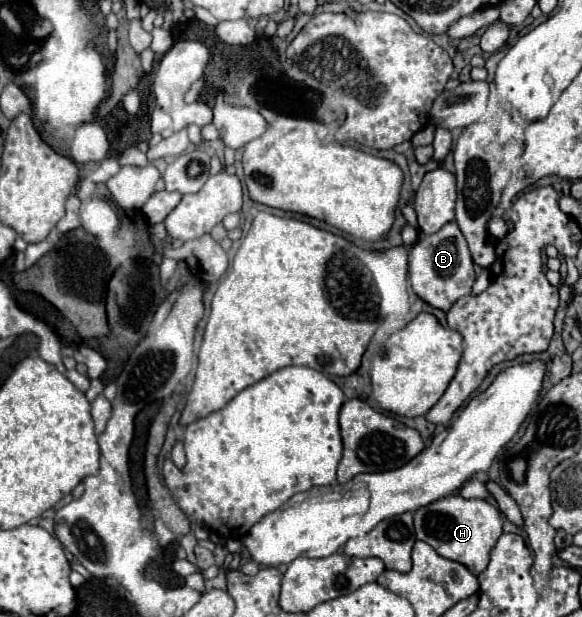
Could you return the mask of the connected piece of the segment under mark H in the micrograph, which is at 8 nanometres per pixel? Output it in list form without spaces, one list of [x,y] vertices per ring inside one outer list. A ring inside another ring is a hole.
[[[448,495],[432,505],[414,511],[416,537],[436,549],[446,559],[460,561],[470,573],[480,575],[490,563],[490,551],[502,535],[502,513],[496,505],[484,499],[464,499],[460,495]]]

